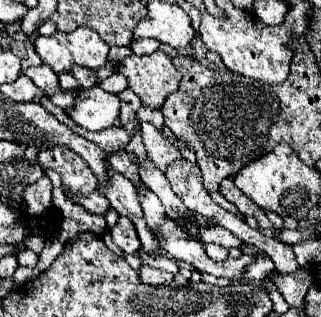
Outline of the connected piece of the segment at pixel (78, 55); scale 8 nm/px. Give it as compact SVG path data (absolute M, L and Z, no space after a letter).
M77 27L71 33L55 33L51 37L39 35L35 39L37 55L55 73L71 73L73 65L99 69L107 65L107 43L89 27Z

